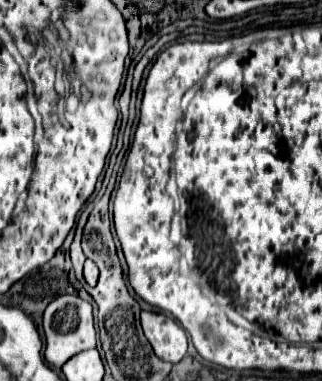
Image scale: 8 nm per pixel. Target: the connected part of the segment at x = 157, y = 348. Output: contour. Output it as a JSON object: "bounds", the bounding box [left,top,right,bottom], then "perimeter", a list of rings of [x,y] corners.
{"bounds":[142,312,186,362],"perimeter":[[[142,312],[142,330],[154,352],[166,362],[180,362],[186,354],[186,332],[170,316],[162,312]]]}

